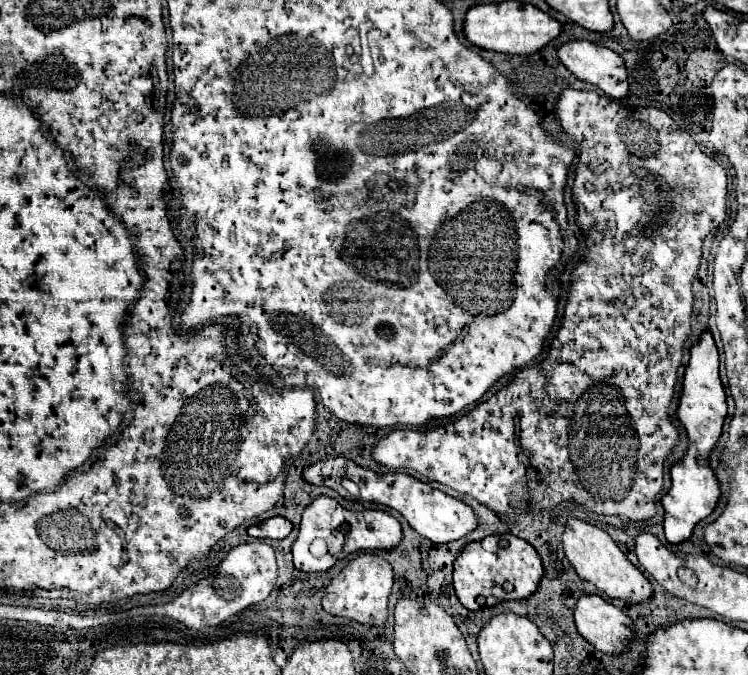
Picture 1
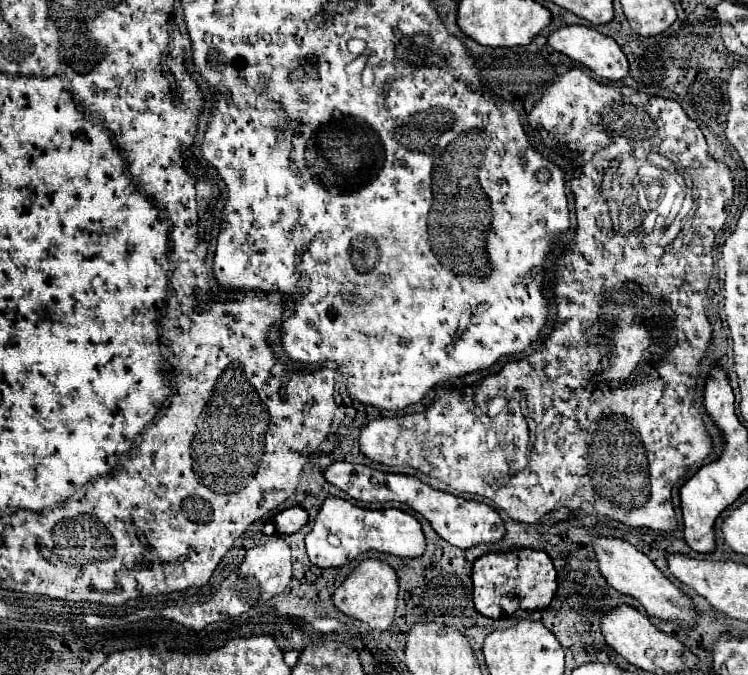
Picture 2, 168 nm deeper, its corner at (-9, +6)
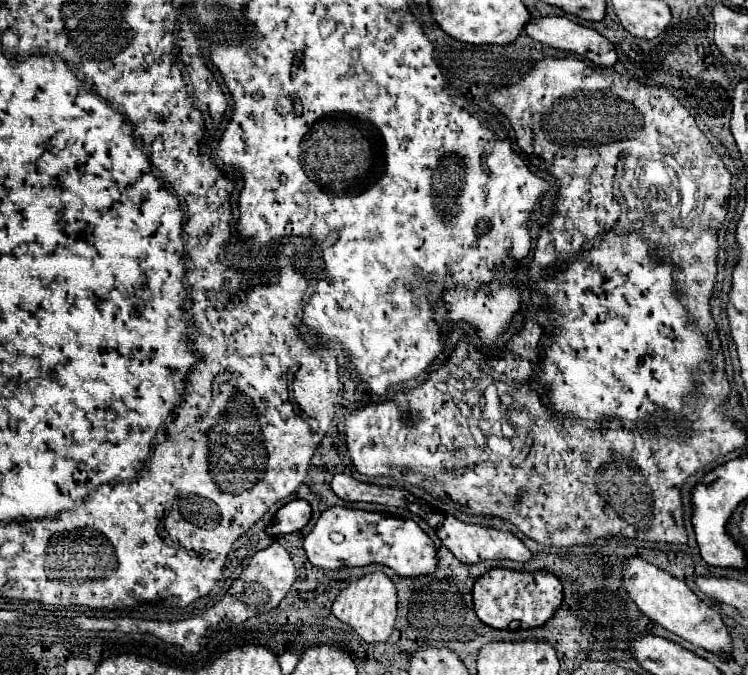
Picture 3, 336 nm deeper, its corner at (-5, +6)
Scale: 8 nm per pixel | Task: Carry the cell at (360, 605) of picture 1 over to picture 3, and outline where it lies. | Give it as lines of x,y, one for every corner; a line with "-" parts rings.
384,572
366,574
338,594
332,604
332,612
340,622
350,624
364,642
386,642
392,634
396,620
396,588

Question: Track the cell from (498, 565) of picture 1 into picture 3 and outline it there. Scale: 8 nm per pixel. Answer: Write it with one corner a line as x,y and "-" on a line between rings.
494,568
474,584
474,610
478,618
498,630
508,630
512,622
518,622
522,628
538,628
548,622
550,616
562,606
562,584
550,572
516,572

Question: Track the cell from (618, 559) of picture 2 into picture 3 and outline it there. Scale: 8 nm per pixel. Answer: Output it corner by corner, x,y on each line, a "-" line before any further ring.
628,558
624,564
624,586
630,598
634,598
634,602
638,604
638,608
650,620
664,626
668,632
674,632
686,642
704,648
712,654
722,654
722,656
732,654
732,638
722,616
708,604
704,604
682,580
644,562
642,558

